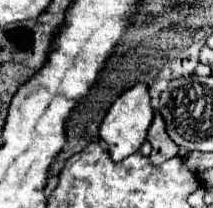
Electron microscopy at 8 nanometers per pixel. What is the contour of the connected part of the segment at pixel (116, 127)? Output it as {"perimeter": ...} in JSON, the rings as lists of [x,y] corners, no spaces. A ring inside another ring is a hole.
{"perimeter":[[[139,83],[131,89],[127,89],[107,111],[101,127],[99,127],[99,137],[107,143],[107,151],[111,155],[111,161],[119,163],[125,157],[133,155],[139,151],[139,147],[143,145],[145,137],[147,137],[147,129],[153,121],[153,107],[151,107],[151,97],[147,93],[147,85]]]}

